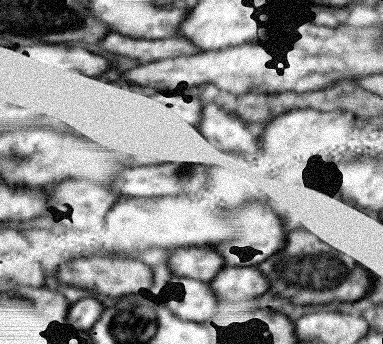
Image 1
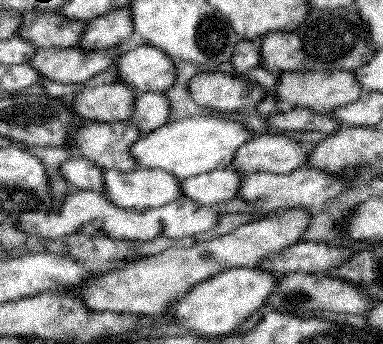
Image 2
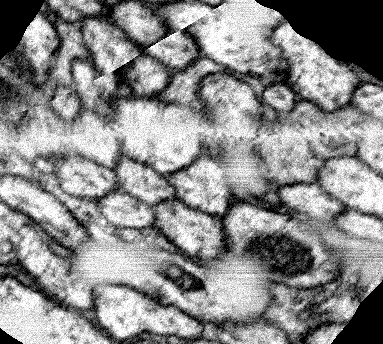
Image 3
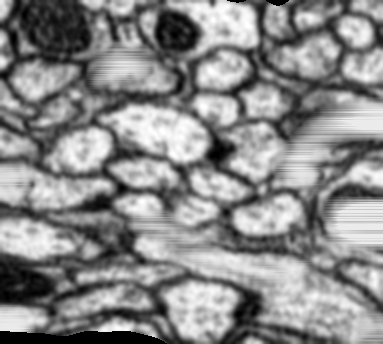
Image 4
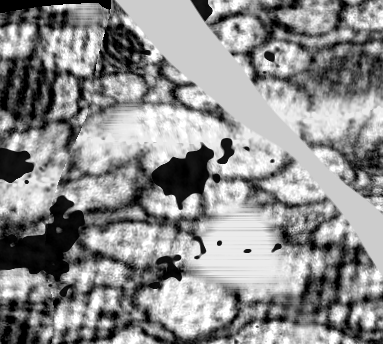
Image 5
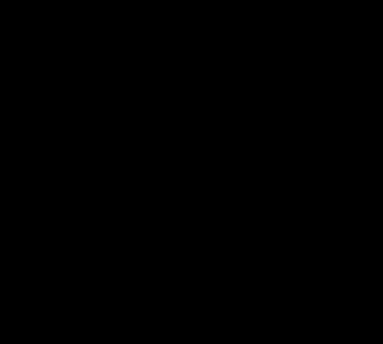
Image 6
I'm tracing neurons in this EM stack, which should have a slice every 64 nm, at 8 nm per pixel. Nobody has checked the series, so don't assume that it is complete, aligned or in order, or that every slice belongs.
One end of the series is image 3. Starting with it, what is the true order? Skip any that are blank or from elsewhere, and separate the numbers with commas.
3, 2, 5, 1, 4

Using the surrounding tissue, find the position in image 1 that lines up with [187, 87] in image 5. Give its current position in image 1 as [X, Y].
[198, 275]

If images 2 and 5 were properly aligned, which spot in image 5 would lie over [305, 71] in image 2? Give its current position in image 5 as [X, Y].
[57, 124]

